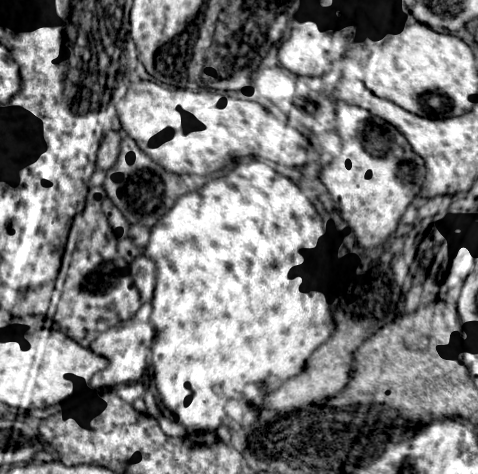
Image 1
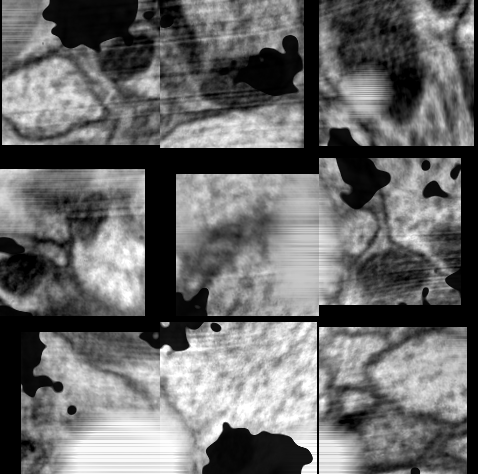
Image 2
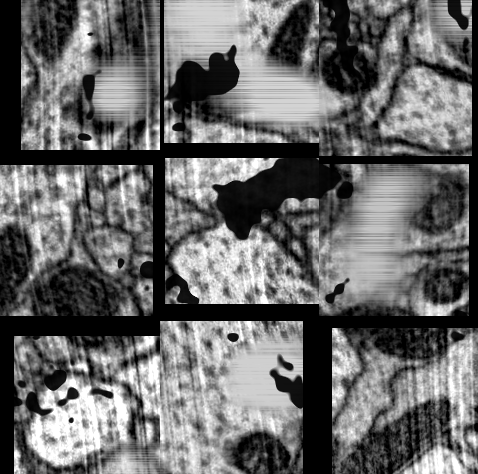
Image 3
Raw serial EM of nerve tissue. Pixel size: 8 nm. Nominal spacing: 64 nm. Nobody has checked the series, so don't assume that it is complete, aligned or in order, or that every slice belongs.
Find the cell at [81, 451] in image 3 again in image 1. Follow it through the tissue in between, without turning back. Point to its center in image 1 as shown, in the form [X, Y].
[38, 370]

